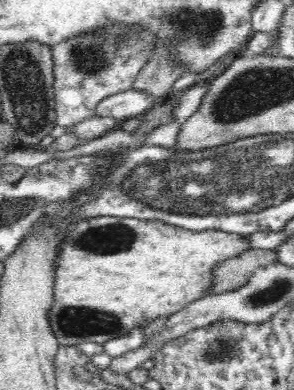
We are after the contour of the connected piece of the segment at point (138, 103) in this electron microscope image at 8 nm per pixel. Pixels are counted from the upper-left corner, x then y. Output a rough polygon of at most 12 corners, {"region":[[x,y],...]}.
{"region":[[133,88],[105,98],[94,115],[139,118],[162,99]]}

